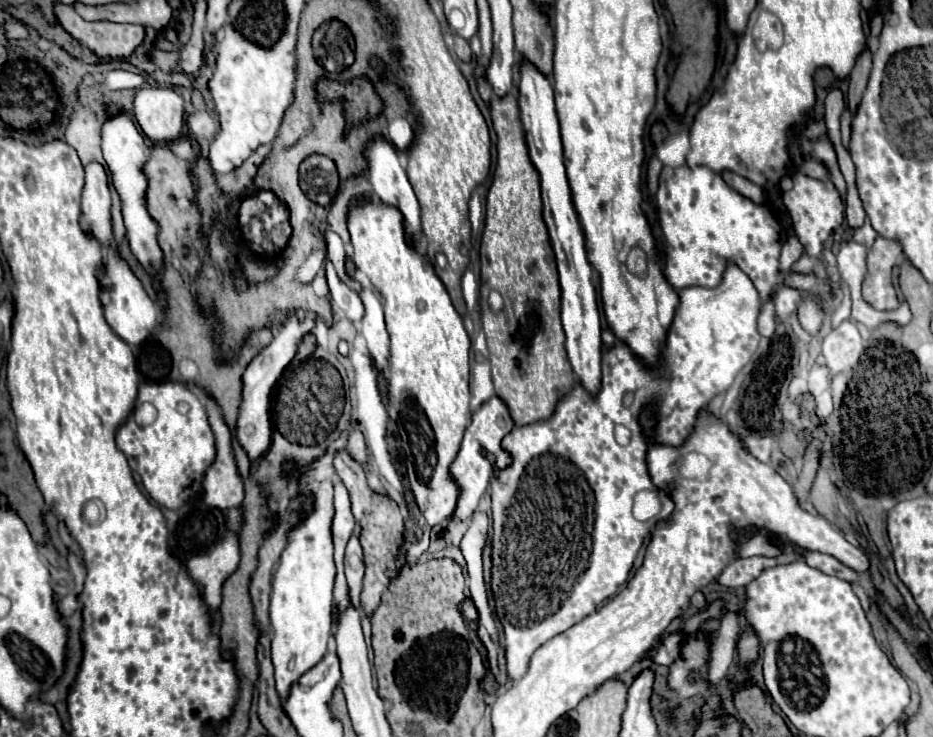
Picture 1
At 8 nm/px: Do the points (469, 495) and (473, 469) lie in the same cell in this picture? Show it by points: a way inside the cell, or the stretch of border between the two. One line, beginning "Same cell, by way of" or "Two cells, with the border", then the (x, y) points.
Same cell, by way of (468, 482)

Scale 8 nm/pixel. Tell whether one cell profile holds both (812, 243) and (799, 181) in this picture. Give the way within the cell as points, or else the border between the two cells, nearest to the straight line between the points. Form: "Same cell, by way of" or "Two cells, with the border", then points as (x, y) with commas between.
Same cell, by way of (813, 239), (818, 222), (807, 201)

